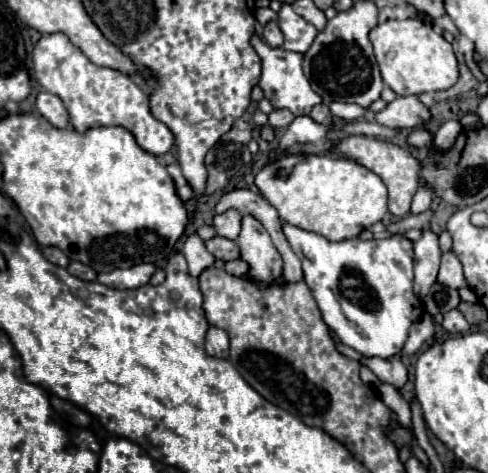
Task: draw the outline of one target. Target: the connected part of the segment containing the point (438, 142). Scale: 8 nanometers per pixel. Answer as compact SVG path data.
M456 120L444 122L444 124L440 126L440 130L436 132L436 136L434 136L432 150L434 150L434 152L446 152L448 146L454 146L454 142L456 142L456 138L458 138L460 132L462 132L460 122L456 122Z

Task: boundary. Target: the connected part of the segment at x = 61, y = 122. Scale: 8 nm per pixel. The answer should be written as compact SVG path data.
M40 92L36 98L36 108L54 128L68 128L68 112L64 108L64 102L56 94Z

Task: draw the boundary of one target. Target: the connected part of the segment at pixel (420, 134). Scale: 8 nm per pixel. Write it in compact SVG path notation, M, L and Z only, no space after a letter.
M414 130L414 132L408 136L408 144L410 144L410 146L416 146L416 148L430 146L430 144L432 144L432 136L430 136L426 130Z

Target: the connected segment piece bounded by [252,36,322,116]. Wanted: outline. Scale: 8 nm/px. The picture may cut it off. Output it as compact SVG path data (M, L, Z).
M260 36L252 38L252 46L262 60L260 88L264 90L264 96L272 102L274 108L286 108L294 116L306 116L306 114L310 114L310 110L316 104L322 102L322 98L316 96L316 92L312 92L312 88L310 88L310 84L302 72L302 54L288 52L284 48L272 48L272 46L264 44L264 40Z

